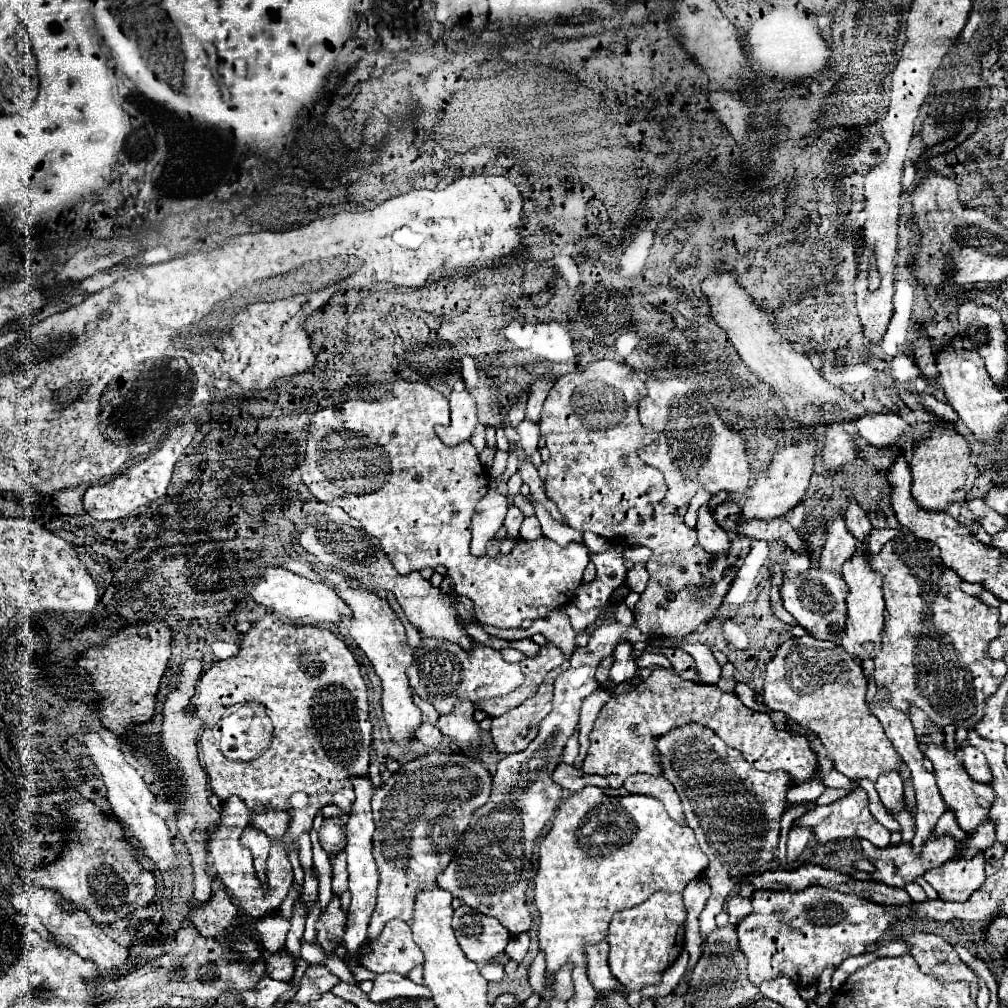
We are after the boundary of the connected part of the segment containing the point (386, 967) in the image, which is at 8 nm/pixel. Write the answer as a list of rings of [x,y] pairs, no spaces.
[[[389,920],[375,940],[369,942],[371,956],[363,958],[367,970],[375,974],[397,972],[407,976],[417,964],[423,964],[423,952],[411,938],[411,928],[403,920]]]

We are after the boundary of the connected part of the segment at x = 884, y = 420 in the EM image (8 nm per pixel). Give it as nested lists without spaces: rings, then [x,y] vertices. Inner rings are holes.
[[[889,410],[863,412],[863,416],[855,416],[855,426],[873,446],[893,446],[899,442],[903,432],[909,432],[907,422]]]

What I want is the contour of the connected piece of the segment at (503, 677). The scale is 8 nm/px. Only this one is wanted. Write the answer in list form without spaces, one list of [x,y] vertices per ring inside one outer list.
[[[421,638],[421,644],[413,650],[413,664],[407,668],[407,676],[411,688],[415,688],[421,698],[431,702],[439,714],[451,712],[457,698],[483,700],[505,696],[519,688],[525,678],[519,664],[505,662],[499,650],[473,642],[471,652],[463,652],[459,644],[433,638]]]

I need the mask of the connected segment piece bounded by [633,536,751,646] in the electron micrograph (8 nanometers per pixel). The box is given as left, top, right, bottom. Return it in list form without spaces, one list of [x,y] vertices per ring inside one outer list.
[[[731,536],[731,548],[719,556],[711,556],[699,546],[685,552],[667,552],[663,556],[651,556],[647,562],[649,584],[633,608],[635,622],[641,632],[653,632],[665,636],[663,644],[679,646],[687,634],[695,632],[699,624],[709,622],[715,610],[721,606],[737,570],[749,554],[751,538]]]

